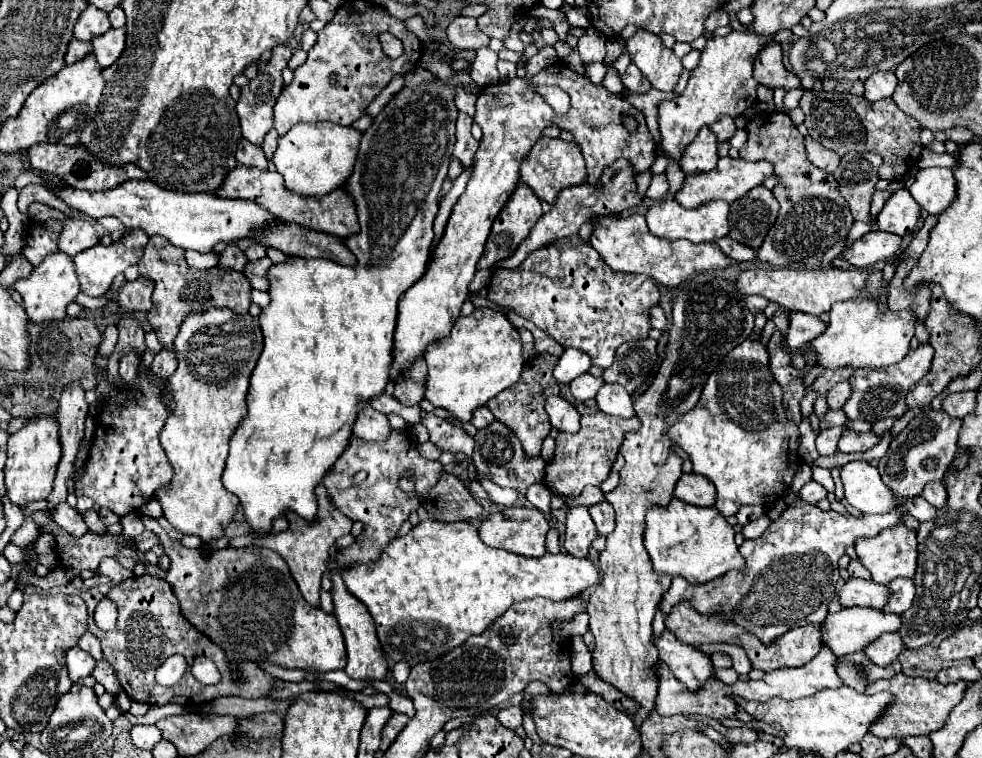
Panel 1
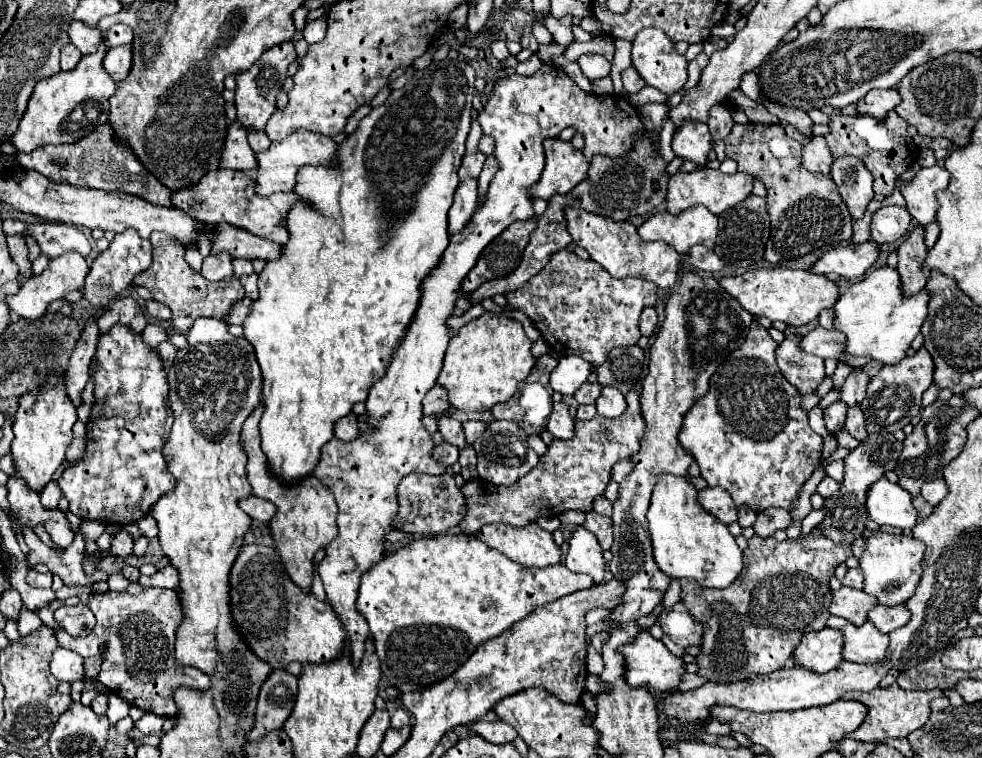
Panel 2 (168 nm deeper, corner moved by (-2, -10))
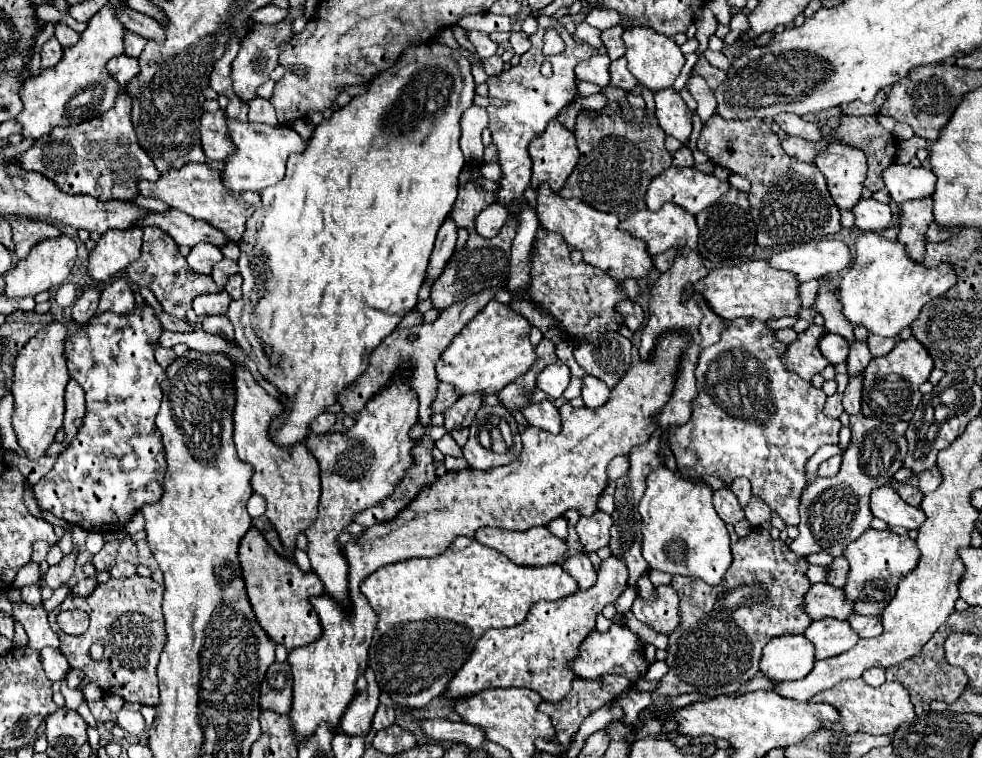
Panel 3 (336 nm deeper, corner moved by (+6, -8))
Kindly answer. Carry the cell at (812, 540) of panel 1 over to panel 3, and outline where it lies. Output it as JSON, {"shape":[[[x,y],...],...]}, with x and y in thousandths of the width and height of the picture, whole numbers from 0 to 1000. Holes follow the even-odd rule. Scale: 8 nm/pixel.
{"shape":[[[770,695],[745,719],[745,732],[745,748],[729,774],[711,761],[686,759],[684,774],[692,788],[692,827],[680,838],[680,888],[672,896],[672,906],[662,914],[649,914],[645,909],[631,914],[629,927],[637,941],[635,954],[650,954],[650,941],[658,935],[666,920],[690,920],[697,914],[731,920],[752,912],[772,888],[776,854],[786,840],[819,835],[825,825],[825,814],[821,814],[817,798],[825,774],[821,764],[823,743],[807,730],[802,716]],[[715,819],[717,840],[695,840]]]}

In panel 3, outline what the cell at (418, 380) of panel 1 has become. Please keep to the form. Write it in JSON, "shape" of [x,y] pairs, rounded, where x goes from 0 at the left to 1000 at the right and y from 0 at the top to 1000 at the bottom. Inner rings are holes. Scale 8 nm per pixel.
{"shape":[[[448,505],[446,508],[446,524],[440,534],[440,542],[452,545],[454,540],[458,540],[462,534],[462,529],[466,529],[466,518],[462,518],[462,511],[458,511],[456,505]]]}

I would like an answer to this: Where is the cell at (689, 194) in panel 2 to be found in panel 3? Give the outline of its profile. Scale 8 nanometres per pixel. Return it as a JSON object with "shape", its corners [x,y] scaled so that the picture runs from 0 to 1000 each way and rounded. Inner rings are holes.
{"shape":[[[682,220],[682,223],[678,223],[676,228],[672,228],[670,234],[664,236],[664,241],[660,244],[656,265],[658,265],[658,273],[662,278],[670,278],[672,270],[682,265],[686,270],[692,270],[701,281],[711,284],[715,276],[719,276],[727,265],[731,265],[731,260],[735,260],[735,255],[739,255],[741,247],[743,244],[739,239],[733,239],[727,231],[719,231],[713,223],[709,223],[709,220]]]}

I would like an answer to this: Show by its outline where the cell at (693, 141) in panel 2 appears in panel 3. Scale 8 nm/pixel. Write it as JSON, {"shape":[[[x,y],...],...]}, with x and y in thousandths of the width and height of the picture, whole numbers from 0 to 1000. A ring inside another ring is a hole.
{"shape":[[[686,115],[670,117],[666,120],[666,136],[668,154],[676,175],[699,189],[705,175],[705,149],[697,131],[692,128],[692,123],[686,120]]]}

